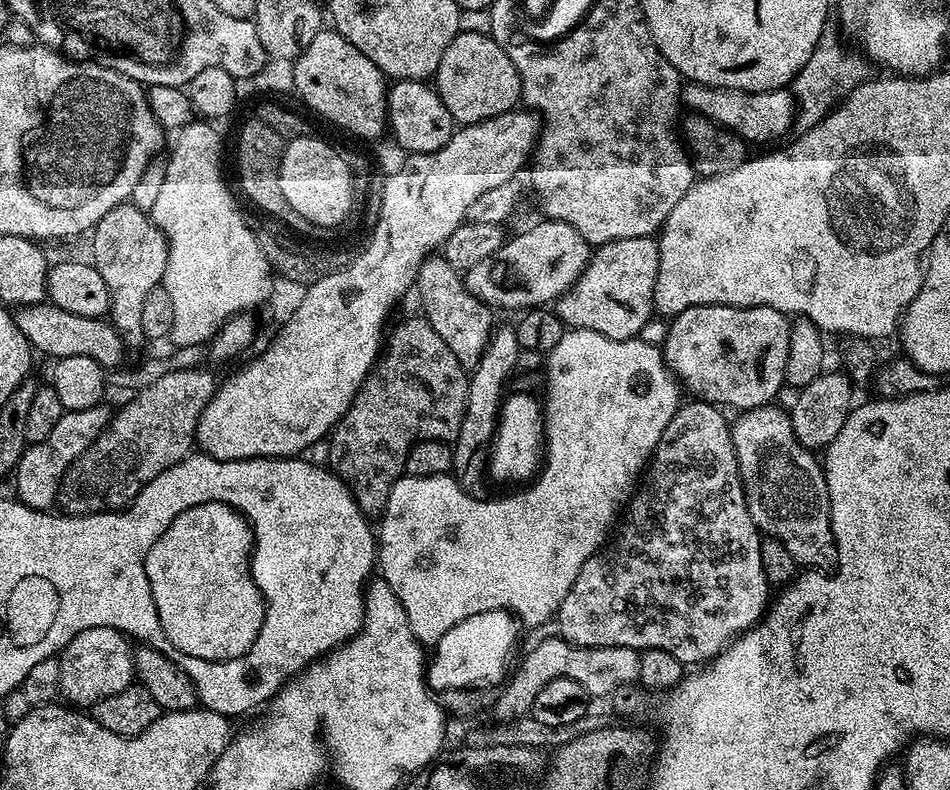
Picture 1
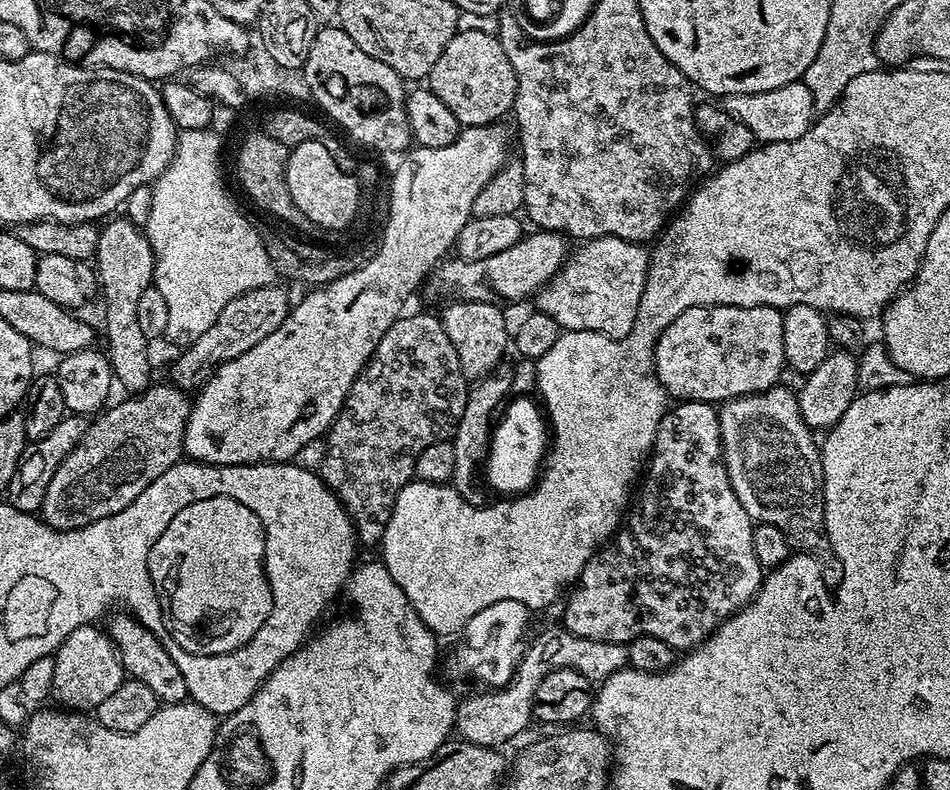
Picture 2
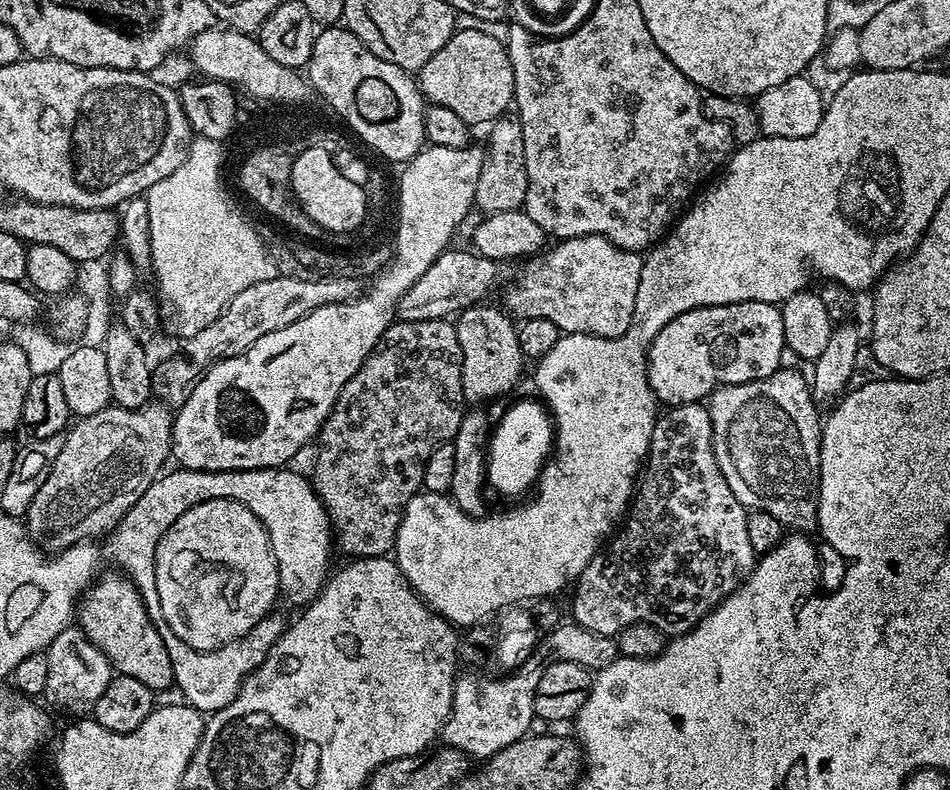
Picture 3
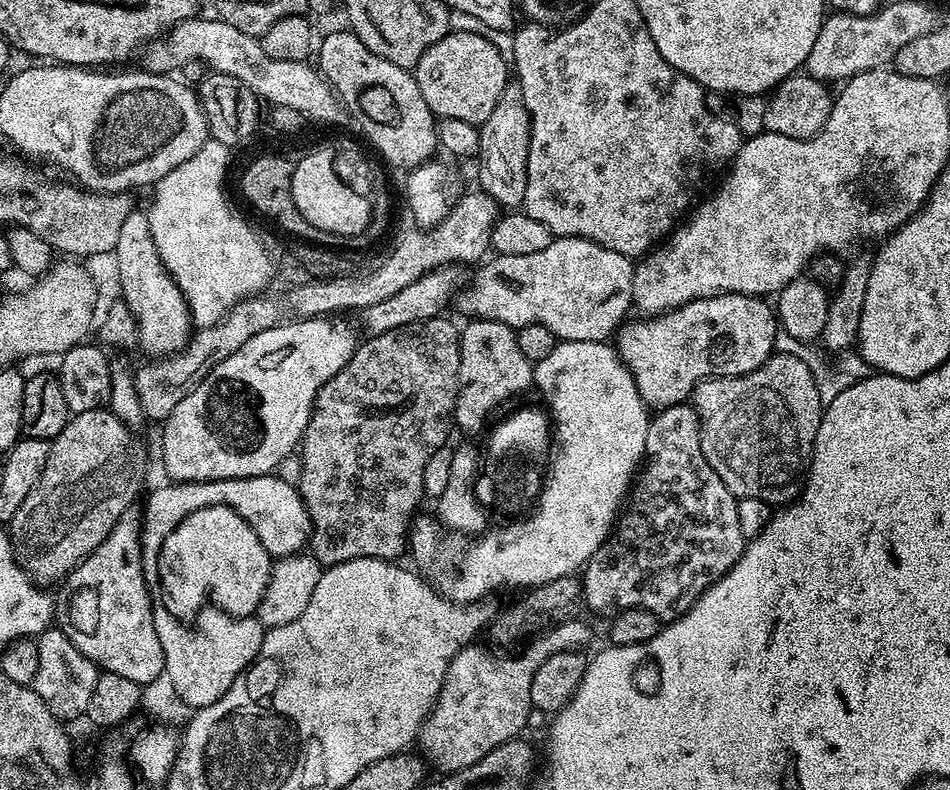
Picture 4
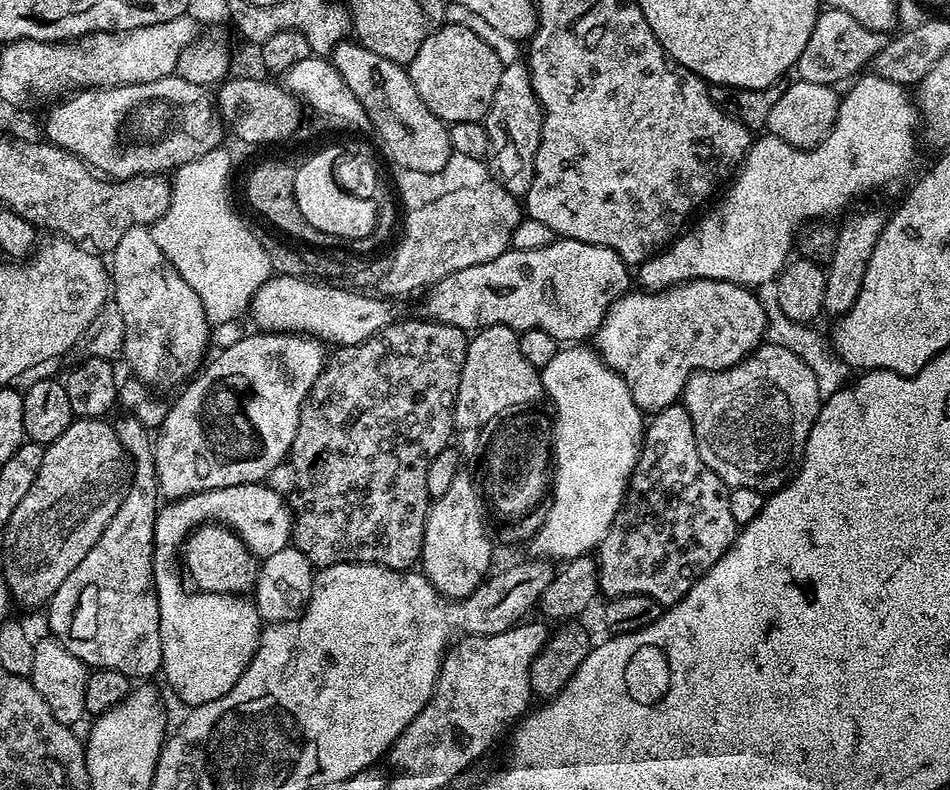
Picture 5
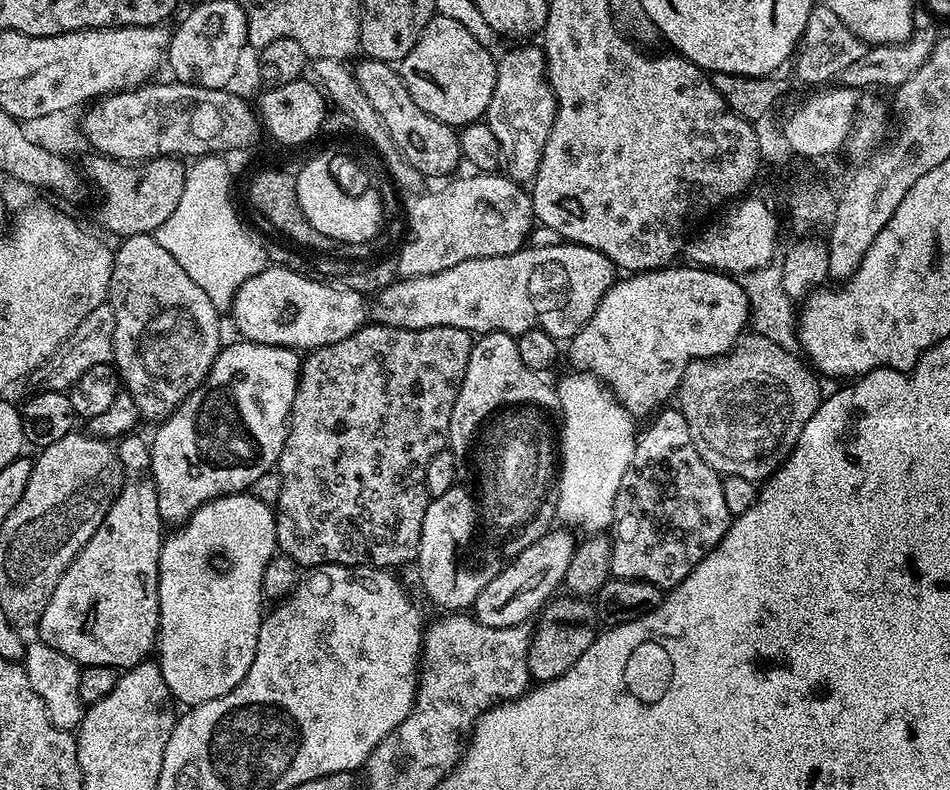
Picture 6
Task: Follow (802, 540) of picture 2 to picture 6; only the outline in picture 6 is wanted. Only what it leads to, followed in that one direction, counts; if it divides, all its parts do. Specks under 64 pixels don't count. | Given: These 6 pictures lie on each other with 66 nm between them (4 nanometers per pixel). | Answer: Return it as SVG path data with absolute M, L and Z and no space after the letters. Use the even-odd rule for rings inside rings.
M745 334L724 356L715 356L713 360L694 360L686 366L678 389L678 407L682 418L686 418L686 426L690 426L690 438L694 438L694 446L698 450L698 454L702 454L702 458L715 472L724 476L737 476L753 482L763 482L784 465L784 460L792 453L798 442L798 434L802 434L802 426L806 426L806 422L810 422L814 410L818 410L822 399L819 384L821 381L818 379L817 373L803 359L796 360L796 354L795 351L778 346L778 342L770 342L770 338Z

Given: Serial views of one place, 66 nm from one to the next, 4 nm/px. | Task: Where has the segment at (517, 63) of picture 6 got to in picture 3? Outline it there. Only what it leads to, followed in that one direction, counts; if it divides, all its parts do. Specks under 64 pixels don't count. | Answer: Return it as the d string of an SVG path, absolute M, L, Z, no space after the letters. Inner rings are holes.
M505 114L500 117L499 120L492 121L490 127L487 129L488 132L488 144L484 148L484 161L482 162L482 174L478 174L478 190L476 191L476 203L477 209L481 208L481 213L493 216L494 214L506 214L506 210L514 210L515 212L521 211L524 207L524 199L526 198L526 146L522 142L522 126L520 125L519 119L515 115Z

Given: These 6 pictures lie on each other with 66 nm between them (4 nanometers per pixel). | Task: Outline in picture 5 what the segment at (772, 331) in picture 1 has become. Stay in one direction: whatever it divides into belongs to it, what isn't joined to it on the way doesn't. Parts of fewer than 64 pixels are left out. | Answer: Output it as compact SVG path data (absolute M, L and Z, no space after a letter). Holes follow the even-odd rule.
M688 280L685 284L673 284L659 290L629 290L623 296L613 300L608 307L606 318L602 318L602 326L598 326L594 337L595 351L599 352L601 360L606 366L610 366L624 379L626 386L634 402L640 407L641 412L645 414L655 414L666 410L666 406L677 403L683 397L684 387L693 372L717 372L723 368L734 366L745 356L749 356L755 348L759 348L765 339L768 331L768 319L764 313L764 307L760 302L759 295L751 287L735 284L734 282L722 282L721 280Z

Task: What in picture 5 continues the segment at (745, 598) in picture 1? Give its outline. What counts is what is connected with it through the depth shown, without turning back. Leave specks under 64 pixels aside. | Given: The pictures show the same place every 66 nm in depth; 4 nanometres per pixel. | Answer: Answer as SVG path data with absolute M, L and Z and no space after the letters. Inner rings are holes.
M683 403L671 404L666 410L655 413L644 429L640 456L628 480L624 502L594 556L600 592L608 598L649 596L661 606L677 604L736 542L738 525L734 522L734 514L730 514L728 494L729 489L722 478L718 478L718 474L702 462L702 454L698 454L694 426Z

